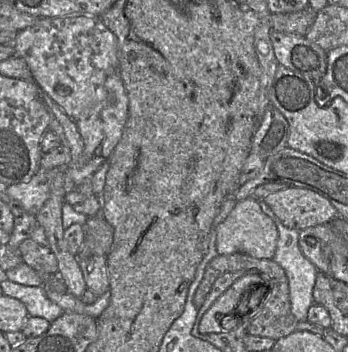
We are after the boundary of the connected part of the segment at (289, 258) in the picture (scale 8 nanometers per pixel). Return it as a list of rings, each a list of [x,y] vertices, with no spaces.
[[[259,200],[262,211],[276,224],[278,229],[278,243],[274,257],[272,258],[284,270],[289,282],[291,311],[298,322],[307,320],[307,313],[314,303],[313,289],[317,277],[316,266],[308,260],[299,247],[299,231],[286,227],[264,200]]]

